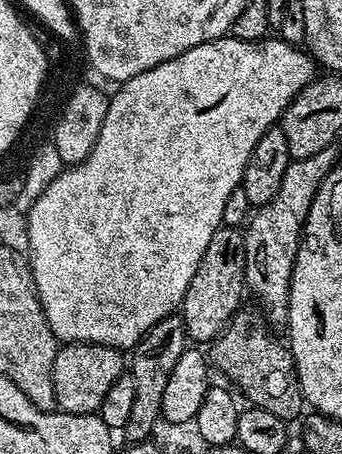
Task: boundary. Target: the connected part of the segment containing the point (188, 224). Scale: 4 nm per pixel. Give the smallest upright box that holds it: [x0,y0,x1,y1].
[26,35,317,350]

